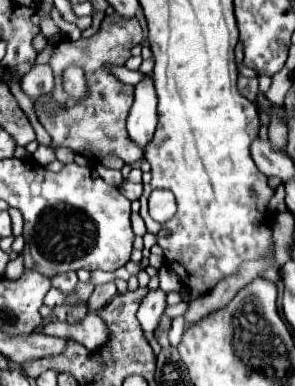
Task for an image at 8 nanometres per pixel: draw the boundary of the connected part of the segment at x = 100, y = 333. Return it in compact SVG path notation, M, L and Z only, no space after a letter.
M87 313L87 317L75 325L53 321L53 323L47 323L43 327L43 331L47 335L55 335L55 337L69 337L69 339L81 343L83 347L87 347L89 351L99 349L101 345L105 345L111 339L111 331L109 331L107 323L97 313Z

